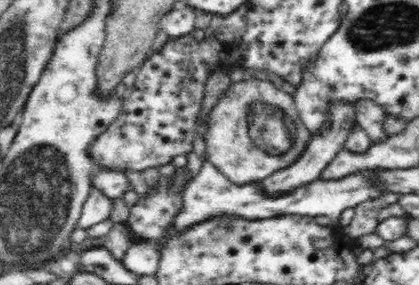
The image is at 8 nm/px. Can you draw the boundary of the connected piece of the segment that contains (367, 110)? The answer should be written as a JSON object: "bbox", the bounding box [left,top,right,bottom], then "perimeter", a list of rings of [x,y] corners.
{"bbox":[354,99,389,143],"perimeter":[[[360,99],[354,103],[356,121],[366,131],[371,143],[384,142],[389,135],[385,133],[385,111],[371,99]]]}

